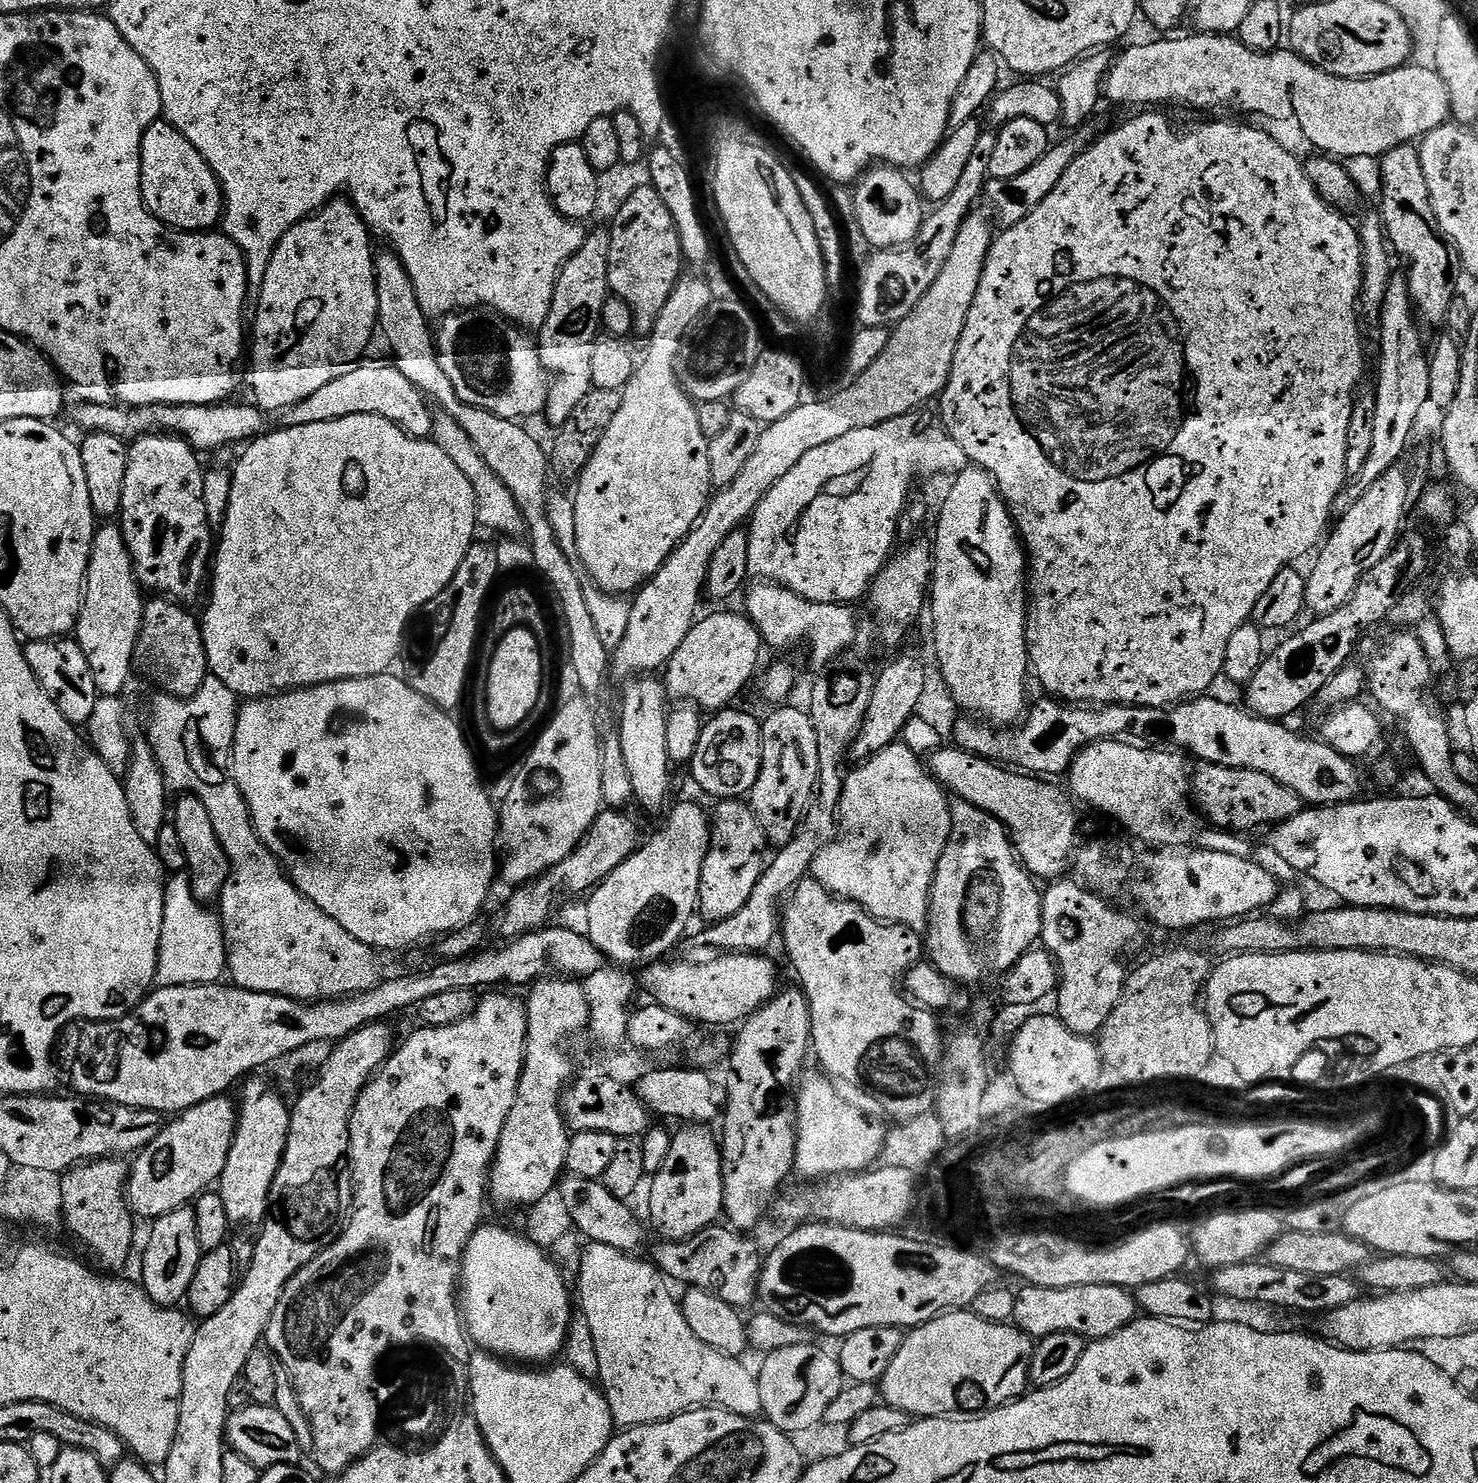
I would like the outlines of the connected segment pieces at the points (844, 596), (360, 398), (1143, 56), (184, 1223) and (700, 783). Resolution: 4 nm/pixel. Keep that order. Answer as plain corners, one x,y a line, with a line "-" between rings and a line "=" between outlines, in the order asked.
888,420
888,432
876,432
876,424
874,430
868,428
859,428
858,430
850,430
850,434
842,434
842,438
834,438
834,442
826,442
826,446
818,446
814,450
810,450
805,456
799,460
794,466
794,470
790,470
786,475
782,477
777,484
770,489
769,493
762,498
759,506
755,508
755,512
752,513
750,519
750,526
747,529
748,545
750,546
750,562
748,563
749,573
758,575
757,577
763,578
768,582
775,582
777,585
789,588
791,592
797,592
799,596
805,596
807,600
813,600
815,604
842,604
845,606
855,605
855,600
865,599
866,593
872,587
872,581
876,579
876,576
880,571
884,569
884,565
888,563
890,557
893,555
894,549
892,547
898,544
898,525
900,522
900,515
904,512
904,507
908,504
908,497
913,491
914,485
917,483
918,478
910,478
908,480
908,464
892,464
892,426
890,426
890,420
=
361,359
355,366
341,371
328,385
326,396
329,396
328,406
334,410
333,413
336,416
358,413
385,416
409,436
431,437
434,415
432,416
433,409
424,393
413,386
410,378
406,378
406,374
402,374
402,370
396,367
395,363
388,361
387,364
384,360
368,359
=
1199,34
1200,36
1184,36
1181,40
1152,40
1149,44
1136,44
1128,48
1109,67
1107,77
1102,89
1103,95
1108,96
1116,104
1148,104
1144,106
1160,106
1156,104
1189,104
1192,108
1208,108
1213,104
1216,108
1241,108
1244,112
1253,112
1256,116
1265,116
1268,120
1293,120
1304,131
1304,136
1316,147
1315,151
1327,154
1332,158
1345,158
1344,156
1376,156
1383,157
1384,153
1394,150
1403,144
1412,144
1419,141
1427,132
1438,126
1449,123
1451,113
1450,94
1447,86
1443,84
1435,67
1412,68
1405,66
1383,72
1377,76
1365,76
1363,80
1351,80
1341,76
1332,76
1309,60
1304,60
1291,50
1277,50
1275,52
1253,52
1252,49
1241,42
1232,34
=
195,1207
175,1208
170,1210
170,1214
155,1217
150,1225
153,1234
143,1263
142,1286
148,1297
156,1304
179,1305
188,1295
190,1282
194,1282
194,1270
198,1270
198,1262
202,1255
198,1242
=
721,710
705,723
702,738
698,738
698,750
694,750
690,765
693,782
706,795
720,800
747,797
758,780
762,762
761,721
755,720
748,712
732,711

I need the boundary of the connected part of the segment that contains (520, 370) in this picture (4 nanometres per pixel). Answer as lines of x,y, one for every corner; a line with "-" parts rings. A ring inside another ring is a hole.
468,310
463,314
449,314
439,321
435,333
440,365
446,370
446,378
454,382
454,390
464,404
486,410
504,420
523,421
523,416
540,416
548,401
550,377
540,361
540,350
525,329
501,316
495,310

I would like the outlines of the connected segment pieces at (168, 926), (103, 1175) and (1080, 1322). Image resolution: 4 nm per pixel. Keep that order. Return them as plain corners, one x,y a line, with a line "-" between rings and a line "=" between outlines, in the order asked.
173,875
164,886
164,917
158,946
156,984
162,988
219,984
225,979
227,967
228,951
224,945
224,928
219,915
197,900
192,893
192,881
187,875
=
120,1158
85,1162
63,1173
63,1223
88,1247
88,1252
109,1273
119,1273
126,1265
137,1221
128,1203
129,1165
=
1095,1284
1073,1288
1024,1286
1021,1289
1016,1298
1014,1324
1021,1332
1033,1338
1043,1338
1059,1332
1073,1332
1089,1341
1101,1340
1122,1330
1138,1316
1136,1297
1127,1288

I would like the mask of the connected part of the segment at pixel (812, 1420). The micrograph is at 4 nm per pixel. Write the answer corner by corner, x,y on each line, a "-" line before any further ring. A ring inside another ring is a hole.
812,1342
790,1346
786,1350
767,1353
758,1371
763,1415
768,1423
789,1434
810,1430
824,1421
830,1402
846,1387
846,1377
835,1355
815,1348

